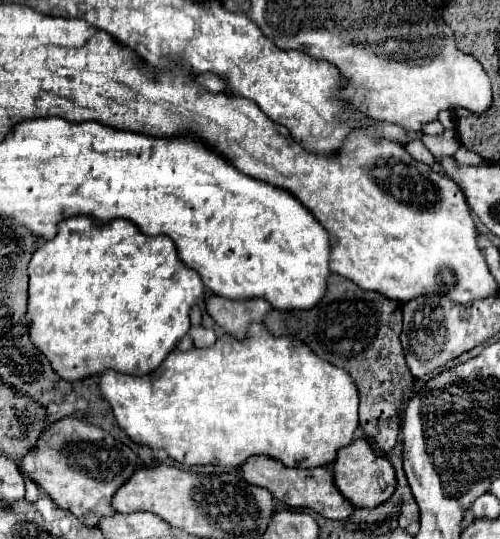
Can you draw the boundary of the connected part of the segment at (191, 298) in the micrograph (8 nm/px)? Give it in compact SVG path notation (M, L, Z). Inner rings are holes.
M82 215L64 219L60 223L58 235L54 239L46 241L44 245L40 245L34 251L34 255L30 259L30 265L28 265L28 275L30 275L28 309L26 309L26 319L30 323L28 335L32 339L32 343L42 351L42 355L46 355L50 359L52 369L66 381L80 381L80 379L86 379L90 375L100 375L106 369L128 373L128 375L152 373L166 359L166 355L176 347L176 343L188 333L188 329L190 329L188 313L190 313L192 305L196 305L200 299L206 297L206 289L202 285L200 275L196 271L184 267L184 263L176 255L176 247L174 247L170 237L166 237L166 235L146 237L134 223L130 223L126 219L116 219L108 225L96 225L90 217L82 217Z

